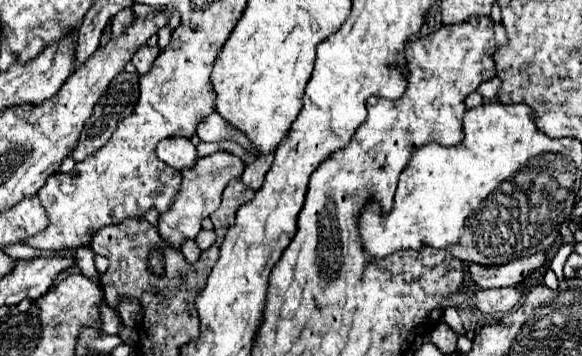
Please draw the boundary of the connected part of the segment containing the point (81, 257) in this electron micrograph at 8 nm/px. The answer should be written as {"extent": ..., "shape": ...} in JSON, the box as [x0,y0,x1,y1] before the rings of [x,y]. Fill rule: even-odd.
{"extent":[73,248,101,285],"shape":[[[81,248],[79,252],[77,250],[73,250],[73,254],[75,254],[75,264],[79,266],[79,270],[81,270],[81,274],[83,276],[89,276],[92,281],[101,285],[99,276],[97,276],[97,270],[95,270],[95,264],[93,264],[93,250],[91,248]]]}

